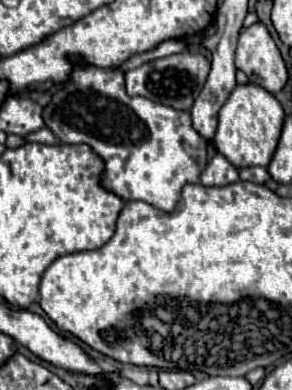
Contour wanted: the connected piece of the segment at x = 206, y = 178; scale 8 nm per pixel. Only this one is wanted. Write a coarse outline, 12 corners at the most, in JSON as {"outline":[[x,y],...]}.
{"outline":[[215,154],[201,174],[203,186],[239,180],[237,168]]}

